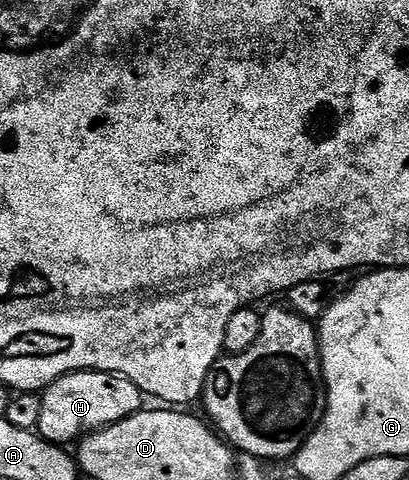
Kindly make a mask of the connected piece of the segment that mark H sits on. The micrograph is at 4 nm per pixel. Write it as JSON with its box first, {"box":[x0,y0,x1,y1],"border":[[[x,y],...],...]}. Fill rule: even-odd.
{"box":[38,372,146,444],"border":[[[71,372],[58,378],[44,389],[41,400],[41,418],[38,435],[51,444],[68,443],[122,422],[145,407],[146,397],[134,382],[114,372]]]}

